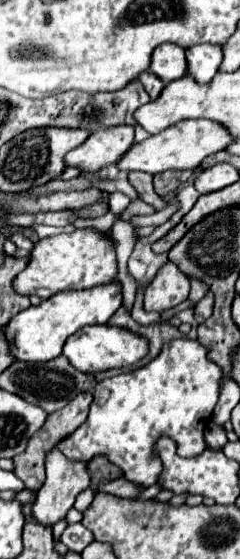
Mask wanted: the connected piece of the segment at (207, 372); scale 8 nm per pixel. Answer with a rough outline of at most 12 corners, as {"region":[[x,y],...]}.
{"region":[[188,337],[148,365],[100,381],[88,419],[56,447],[106,455],[148,489],[152,453],[172,437],[182,457],[224,375]]}

